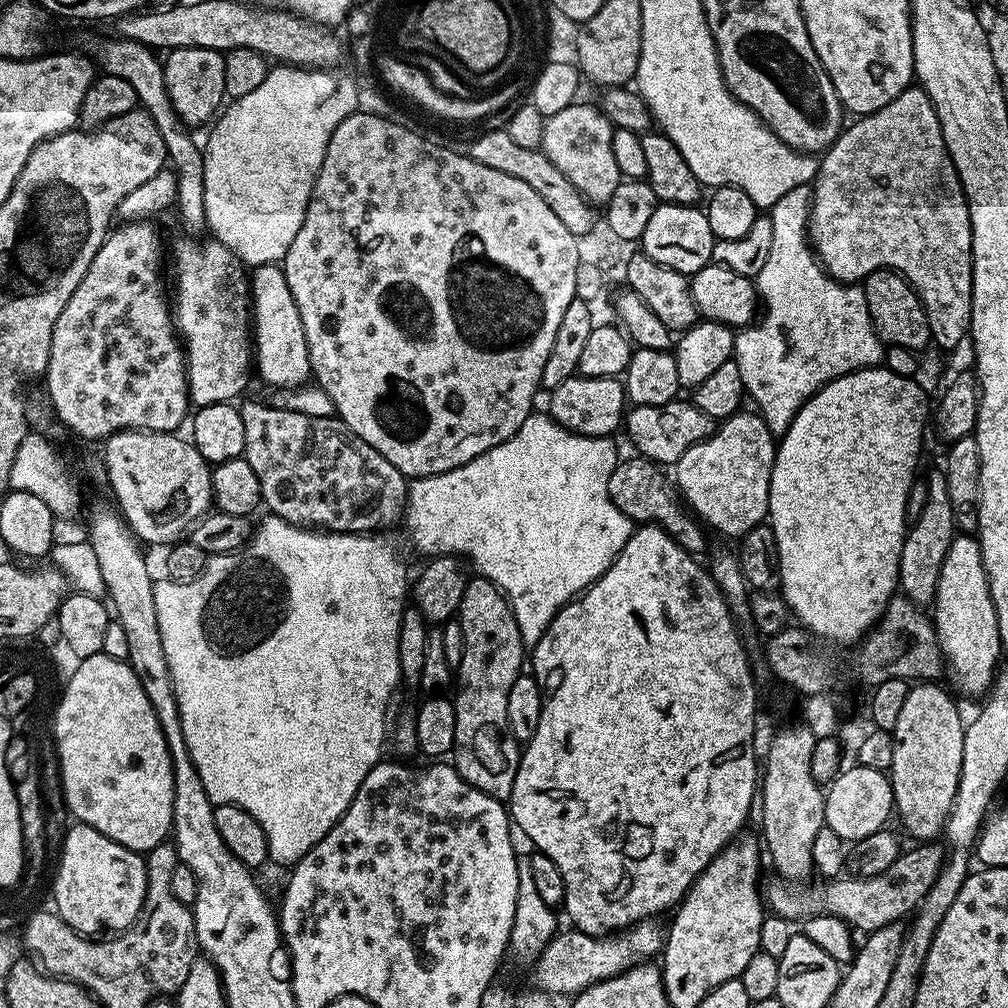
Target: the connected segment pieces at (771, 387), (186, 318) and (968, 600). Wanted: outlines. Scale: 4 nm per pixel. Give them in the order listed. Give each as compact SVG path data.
M803 184L782 194L770 209L768 221L774 233L770 255L762 270L754 277L754 287L762 311L758 319L736 332L734 359L742 373L742 386L747 399L753 400L755 411L766 422L773 436L783 436L800 407L822 386L834 378L877 367L884 359L885 345L876 337L876 331L866 306L863 287L852 282L835 280L816 258L808 242L808 215L812 209L812 189Z
M184 238L177 246L176 296L174 292L174 323L188 366L188 398L197 409L235 401L235 396L243 397L248 375L254 372L252 290L246 265L230 249L222 246L222 242L214 238L208 238L205 244L200 242L196 238Z
M957 534L952 537L950 550L946 550L946 562L942 562L942 574L938 578L935 608L936 637L947 671L952 671L953 682L966 695L983 697L996 679L996 659L1000 656L1002 645L996 607L990 594L980 542L975 535Z

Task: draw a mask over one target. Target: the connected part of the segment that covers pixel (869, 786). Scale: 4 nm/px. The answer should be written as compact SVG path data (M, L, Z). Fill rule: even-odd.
M853 766L845 767L831 783L824 793L824 822L838 838L846 842L855 842L883 829L888 824L888 815L894 812L892 798L892 781L885 773Z

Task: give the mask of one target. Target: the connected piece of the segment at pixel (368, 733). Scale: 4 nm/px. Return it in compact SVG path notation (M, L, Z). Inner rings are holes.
M271 514L265 515L265 520L261 524L255 525L254 531L247 544L238 552L227 552L221 556L213 556L207 561L204 572L193 580L184 583L177 583L169 578L162 579L153 583L154 606L158 614L158 630L162 634L162 650L166 650L166 662L170 666L170 678L174 682L174 694L178 698L178 714L182 722L182 734L186 738L186 746L194 766L198 770L198 778L202 778L202 786L206 786L206 794L211 798L213 805L233 804L246 814L254 817L262 826L266 834L268 843L268 854L271 863L295 865L296 861L301 860L305 854L319 840L333 828L342 818L344 811L350 806L354 794L358 794L358 786L362 786L362 778L370 774L370 770L376 764L381 763L382 756L380 751L386 748L386 728L384 723L388 720L388 703L392 700L392 695L396 692L396 687L401 687L402 677L400 674L400 659L398 658L398 634L400 633L400 615L404 613L406 607L406 584L404 588L404 564L400 561L400 556L396 553L396 548L387 540L384 534L357 534L354 532L326 532L323 530L309 530L299 528L296 524L286 522L280 516Z

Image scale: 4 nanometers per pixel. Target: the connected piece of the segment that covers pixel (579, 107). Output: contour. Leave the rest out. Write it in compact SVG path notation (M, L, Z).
M574 102L566 110L547 117L540 148L566 174L566 178L581 192L585 200L593 206L607 205L610 194L618 190L622 173L616 161L616 148L612 145L614 129L595 103Z

